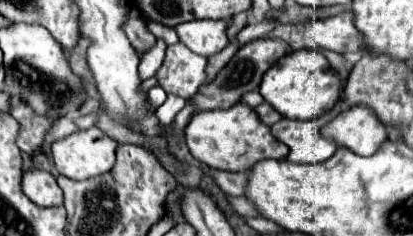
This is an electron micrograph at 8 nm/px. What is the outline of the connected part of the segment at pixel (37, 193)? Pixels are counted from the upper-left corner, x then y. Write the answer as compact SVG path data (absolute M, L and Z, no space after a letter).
M30 167L28 171L24 171L22 173L22 191L30 201L34 201L42 207L62 205L62 189L58 187L54 175L44 169Z

